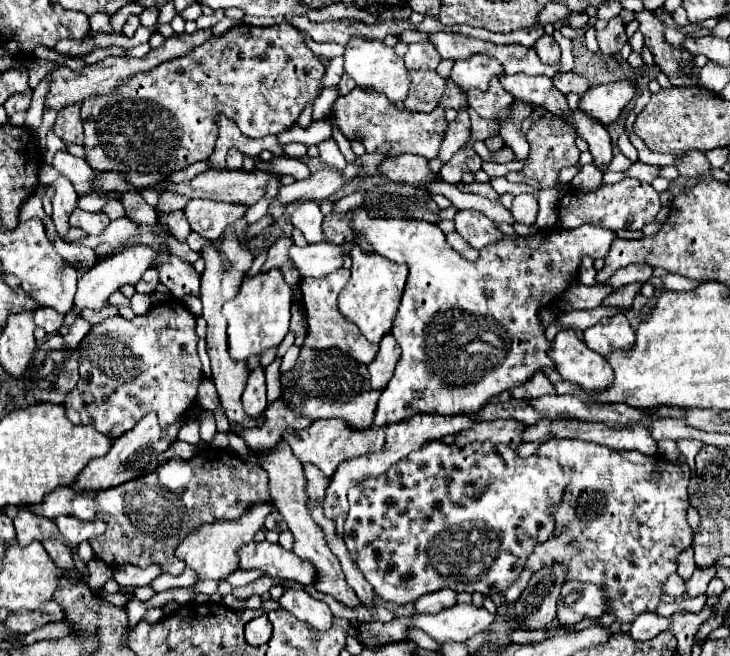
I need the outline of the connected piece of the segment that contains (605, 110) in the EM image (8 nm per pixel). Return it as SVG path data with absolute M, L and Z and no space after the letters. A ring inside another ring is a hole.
M626 76L618 82L592 86L580 100L580 110L598 118L602 124L610 124L622 114L622 110L628 106L634 94L636 80L632 76Z

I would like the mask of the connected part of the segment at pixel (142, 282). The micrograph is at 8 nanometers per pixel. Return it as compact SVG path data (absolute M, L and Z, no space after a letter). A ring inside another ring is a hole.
M148 268L148 272L144 272L144 276L138 280L136 292L140 292L140 294L152 294L152 292L156 290L158 282L160 282L160 280L158 280L156 268Z

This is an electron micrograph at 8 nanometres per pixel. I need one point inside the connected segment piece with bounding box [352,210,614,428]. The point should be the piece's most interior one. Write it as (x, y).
(468, 330)

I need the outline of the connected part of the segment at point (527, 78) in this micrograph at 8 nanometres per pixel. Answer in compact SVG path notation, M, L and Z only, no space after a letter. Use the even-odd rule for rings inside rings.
M514 74L514 76L502 76L500 84L506 92L510 92L516 100L544 106L546 110L566 116L568 104L564 94L552 84L552 78L548 76L530 76L530 74Z

